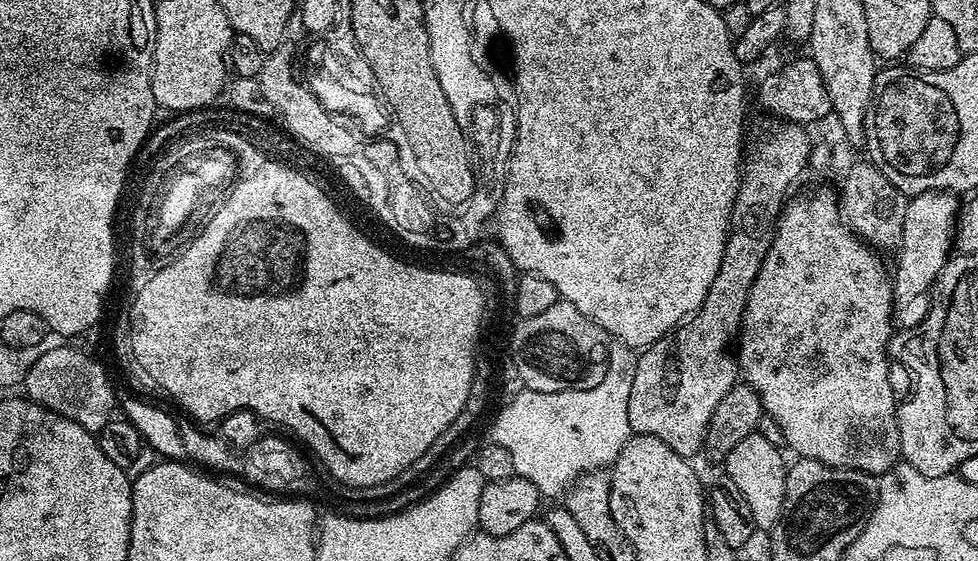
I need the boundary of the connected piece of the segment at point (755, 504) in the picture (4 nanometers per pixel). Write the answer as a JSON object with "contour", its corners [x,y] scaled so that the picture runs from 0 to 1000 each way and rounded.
{"contour":[[[771,768],[763,781],[759,781],[759,788],[755,788],[755,795],[751,795],[751,802],[746,802],[746,809],[739,815],[738,841],[759,879],[759,889],[767,907],[770,943],[787,945],[800,916],[800,895],[804,888],[806,827],[801,809],[783,779],[777,775],[776,768]]]}

